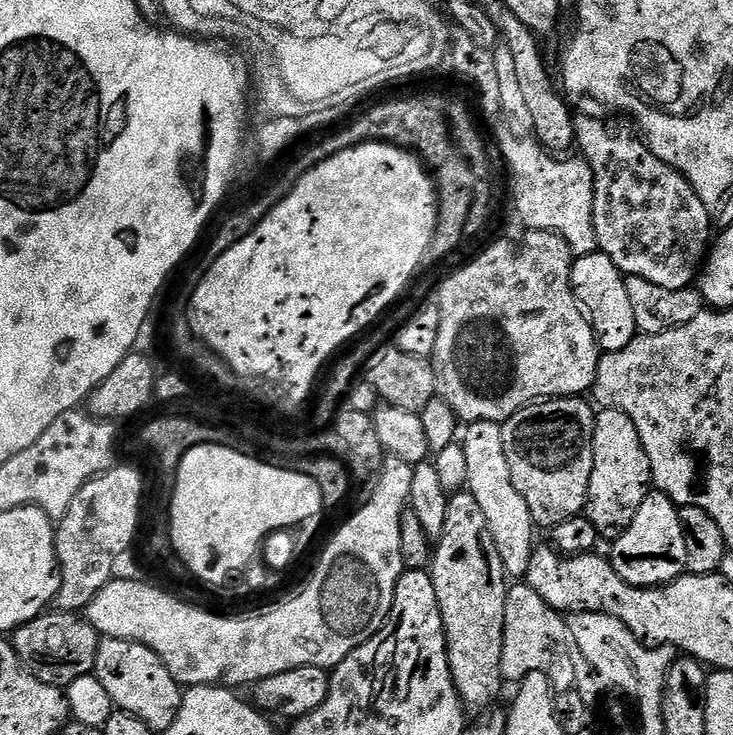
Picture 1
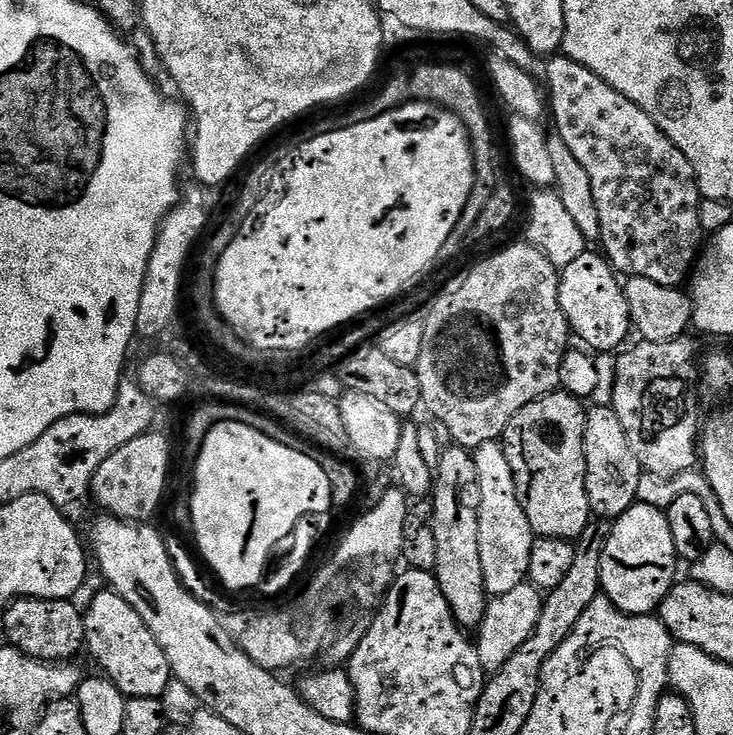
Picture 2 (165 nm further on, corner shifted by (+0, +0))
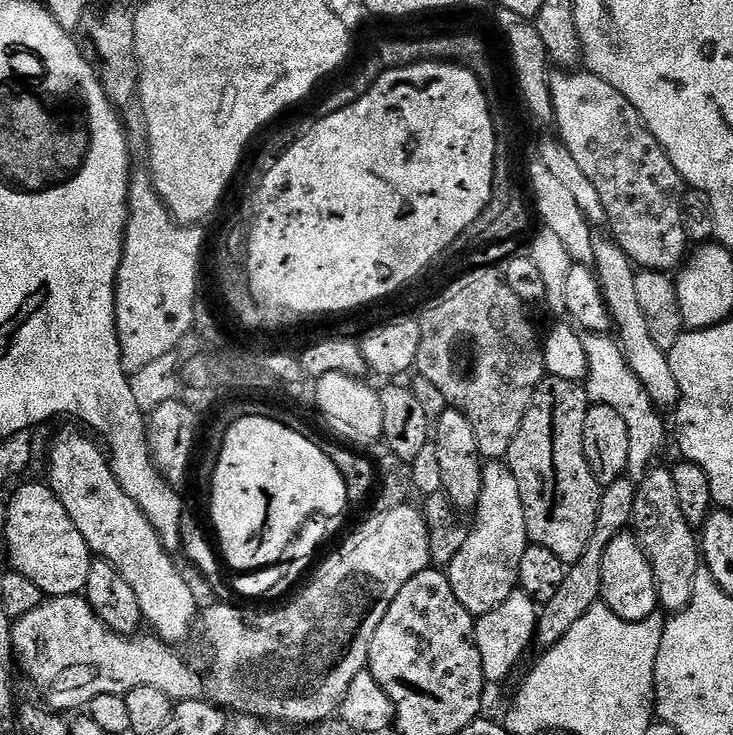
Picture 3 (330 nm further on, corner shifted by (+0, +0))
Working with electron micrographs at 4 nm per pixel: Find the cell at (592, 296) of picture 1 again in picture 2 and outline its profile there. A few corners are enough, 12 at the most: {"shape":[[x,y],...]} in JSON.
{"shape":[[599,251],[562,269],[571,335],[612,354],[633,335],[630,302]]}

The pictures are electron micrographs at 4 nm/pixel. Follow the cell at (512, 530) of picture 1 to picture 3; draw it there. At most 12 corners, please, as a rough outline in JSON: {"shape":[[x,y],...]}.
{"shape":[[507,463],[482,467],[446,575],[474,618],[518,588],[530,543]]}

